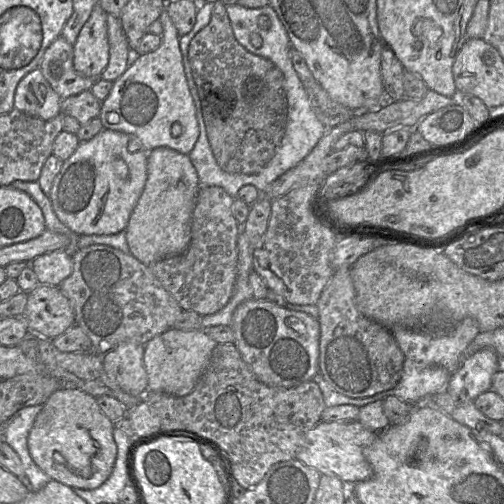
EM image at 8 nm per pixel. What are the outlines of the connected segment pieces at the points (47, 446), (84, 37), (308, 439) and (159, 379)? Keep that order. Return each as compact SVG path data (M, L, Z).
M72 386L54 391L42 405L28 436L28 451L34 463L52 480L71 488L93 490L110 476L116 456L117 445L113 438L113 422L100 410L95 397Z
M98 3L73 44L73 65L81 75L100 78L108 64L107 16Z
M358 420L320 421L307 433L296 459L315 468L321 475L333 475L347 485L354 485L373 476L373 469L364 456L364 450L374 442L377 434L378 432L367 429Z
M171 328L144 344L143 363L147 373L148 390L183 397L191 393L206 370L217 342L202 329Z

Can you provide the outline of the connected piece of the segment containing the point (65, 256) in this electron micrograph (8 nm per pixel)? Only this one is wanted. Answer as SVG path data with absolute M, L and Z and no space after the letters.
M54 250L34 258L30 266L39 284L59 286L73 270L72 255L67 250Z

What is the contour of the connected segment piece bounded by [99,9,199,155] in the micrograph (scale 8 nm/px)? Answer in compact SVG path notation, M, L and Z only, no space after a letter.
M166 9L159 20L163 26L160 46L155 51L139 55L113 82L109 95L102 101L99 118L105 129L139 138L146 152L168 147L188 155L199 137L196 108L184 72L180 35Z

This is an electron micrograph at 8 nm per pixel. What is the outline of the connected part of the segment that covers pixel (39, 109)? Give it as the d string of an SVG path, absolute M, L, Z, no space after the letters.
M37 67L19 81L14 96L14 108L49 120L61 113L62 100Z

